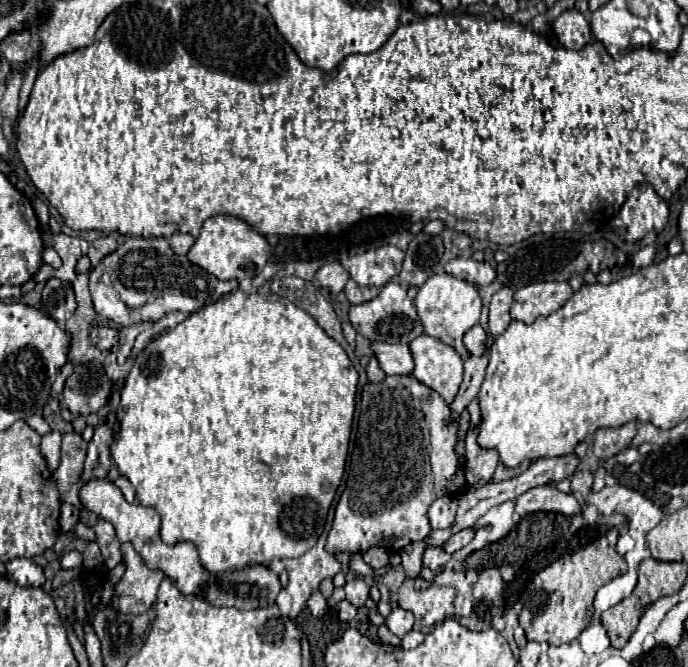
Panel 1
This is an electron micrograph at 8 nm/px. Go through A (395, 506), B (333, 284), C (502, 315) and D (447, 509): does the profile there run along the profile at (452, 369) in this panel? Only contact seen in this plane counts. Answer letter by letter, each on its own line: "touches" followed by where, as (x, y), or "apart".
A: touches (430, 388)
B: apart
C: apart
D: apart

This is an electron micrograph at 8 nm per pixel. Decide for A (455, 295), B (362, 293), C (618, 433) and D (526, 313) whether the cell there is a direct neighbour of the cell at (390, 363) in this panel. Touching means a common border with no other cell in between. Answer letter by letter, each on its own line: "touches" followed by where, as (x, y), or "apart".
A: apart
B: apart
C: apart
D: apart

